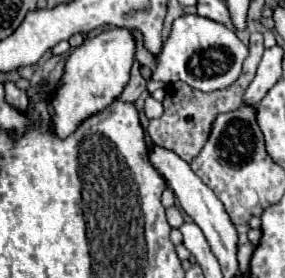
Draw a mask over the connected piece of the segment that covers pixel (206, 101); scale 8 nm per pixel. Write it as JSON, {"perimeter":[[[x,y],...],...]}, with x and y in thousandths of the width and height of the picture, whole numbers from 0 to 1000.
{"perimeter":[[[912,115],[877,122],[877,165],[870,173],[877,173],[877,194],[856,216],[849,266],[800,317],[779,317],[779,324],[758,324],[758,331],[702,331],[688,317],[667,317],[646,295],[611,295],[611,302],[589,309],[582,353],[568,367],[575,374],[575,410],[561,424],[547,424],[547,432],[526,432],[526,446],[519,446],[519,482],[561,532],[618,547],[653,583],[674,583],[674,568],[695,561],[695,547],[709,540],[716,511],[730,504],[730,482],[737,482],[751,424],[765,410],[779,410],[779,403],[814,403],[814,396],[828,396],[849,374],[856,324],[884,295],[884,281],[898,266],[898,245],[905,245],[905,223],[912,223],[919,187],[926,187],[926,151],[919,151],[919,122]]]}

